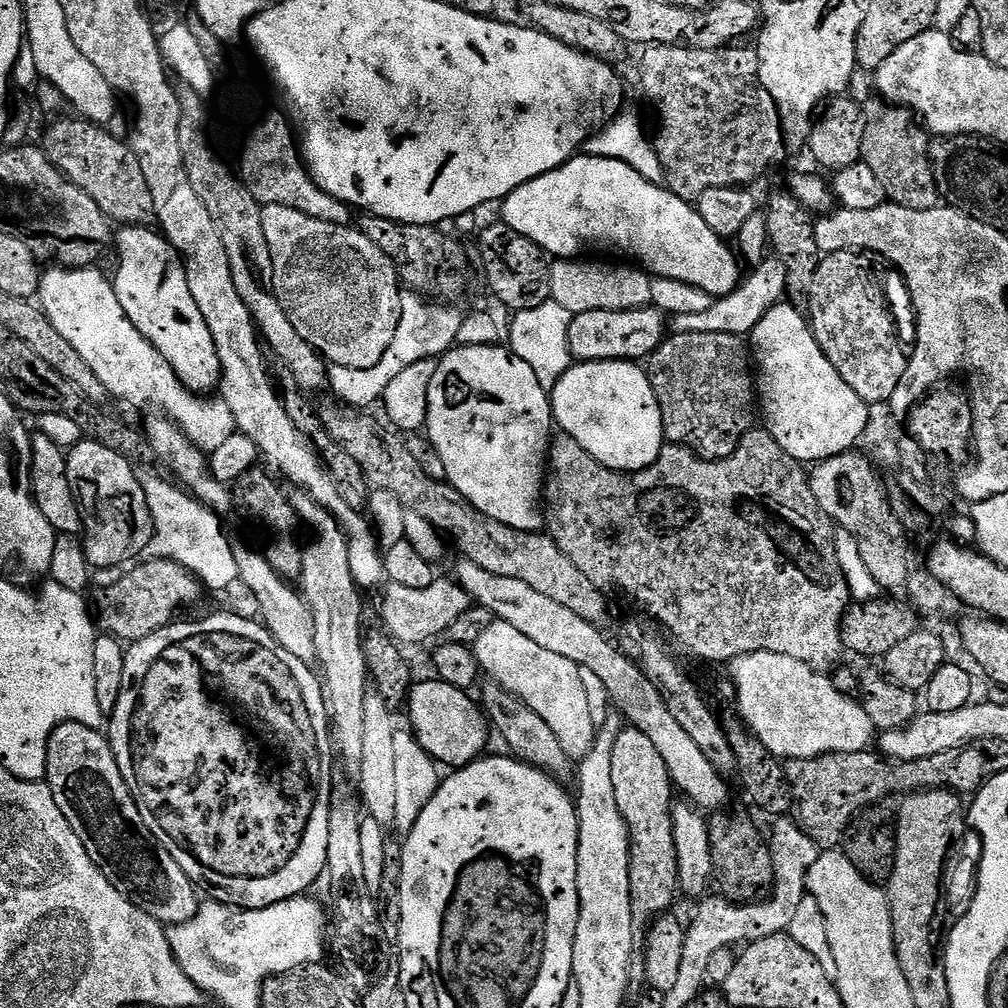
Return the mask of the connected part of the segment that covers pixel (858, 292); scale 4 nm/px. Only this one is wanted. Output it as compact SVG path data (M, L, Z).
M859 250L827 253L814 270L806 316L822 354L830 358L830 366L838 370L842 382L869 406L884 406L906 374L908 356L896 337L896 324L876 277L875 262L869 253Z

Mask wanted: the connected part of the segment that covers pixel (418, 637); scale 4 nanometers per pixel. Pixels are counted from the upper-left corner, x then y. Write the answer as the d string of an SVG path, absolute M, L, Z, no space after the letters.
M436 578L425 589L410 589L401 584L389 583L383 592L384 601L380 604L380 616L384 619L382 624L387 634L400 646L424 644L435 636L443 637L450 622L454 622L454 618L458 618L458 614L470 606L466 590L462 590L462 586L452 578Z

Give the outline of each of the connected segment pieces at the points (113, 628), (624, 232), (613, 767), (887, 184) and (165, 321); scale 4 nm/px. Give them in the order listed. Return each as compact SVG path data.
M148 558L145 561L137 568L129 567L117 584L99 593L96 610L94 606L94 620L103 635L121 642L141 640L173 623L175 616L172 615L179 608L188 608L199 602L200 577L173 560Z
M577 154L560 168L555 168L553 172L547 172L522 186L518 186L518 190L511 192L499 205L500 212L504 215L501 216L502 223L510 226L510 230L518 230L518 234L530 238L530 242L534 242L545 254L552 258L580 258L585 254L592 254L588 252L621 252L624 255L621 257L632 262L639 262L653 277L674 278L678 282L698 286L702 290L706 290L706 294L710 294L714 298L729 296L735 288L740 287L742 283L742 264L737 253L731 247L728 249L724 245L727 243L718 234L714 234L714 230L710 230L710 226L706 226L706 222L701 218L699 211L689 201L678 198L674 193L669 192L667 187L660 184L651 184L646 178L642 178L642 174L638 174L638 170L626 166L626 162L602 158L599 154L584 155Z
M631 726L621 727L618 738L614 738L614 746L610 754L610 782L614 786L614 802L618 802L618 814L628 827L628 873L630 874L630 914L632 915L632 954L628 961L628 992L639 993L646 984L646 962L644 948L648 942L648 932L658 917L665 915L668 908L678 897L680 871L676 862L676 843L672 830L672 809L674 807L674 789L670 770L666 770L666 762L662 762L662 754L642 730Z
M879 103L864 108L866 130L862 138L862 162L874 170L874 178L882 182L884 195L891 203L910 210L937 207L941 198L936 189L932 159L928 157L929 133L909 109Z
M124 226L119 229L114 240L114 248L120 251L120 265L114 275L116 297L132 325L154 345L162 358L166 358L181 383L197 394L215 393L220 387L222 373L210 326L206 326L206 318L202 318L202 310L198 310L198 302L194 302L194 294L190 294L184 261L176 247L159 231L152 230L148 226Z

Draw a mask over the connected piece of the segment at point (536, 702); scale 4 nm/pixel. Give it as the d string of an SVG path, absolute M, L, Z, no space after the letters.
M495 619L486 628L478 642L472 646L477 665L491 675L510 694L517 696L534 714L545 720L546 726L554 730L562 750L566 750L569 761L579 762L596 741L598 728L610 718L610 702L605 683L599 680L594 670L579 668L570 658L553 654L530 642L524 634L518 634L510 622Z

